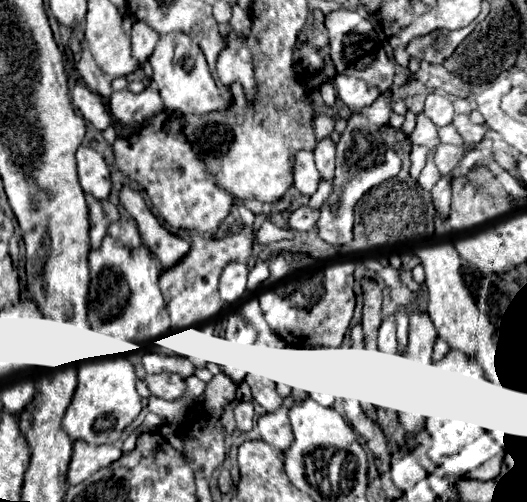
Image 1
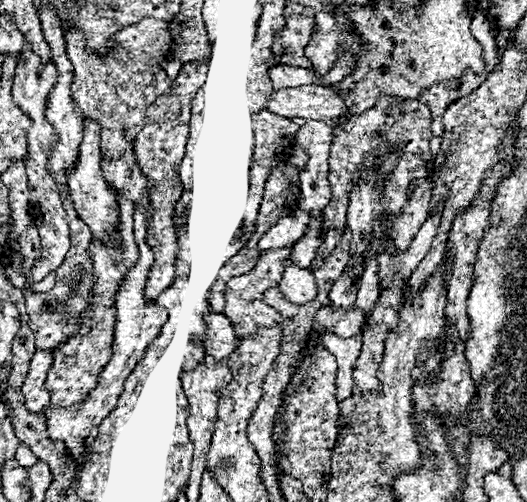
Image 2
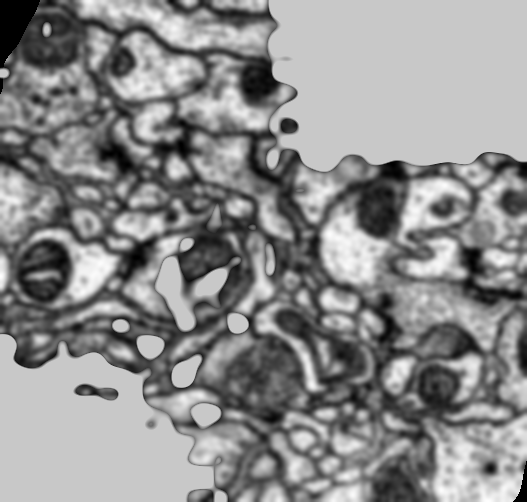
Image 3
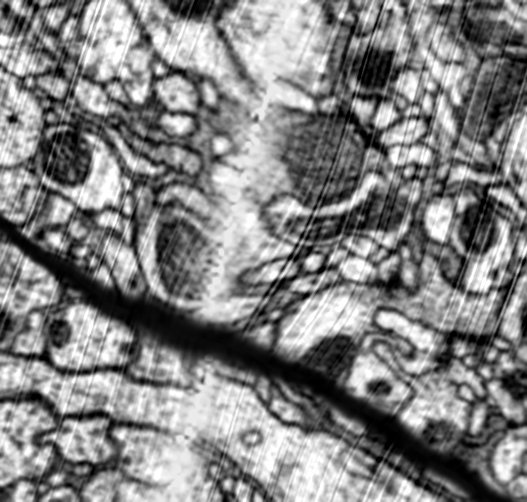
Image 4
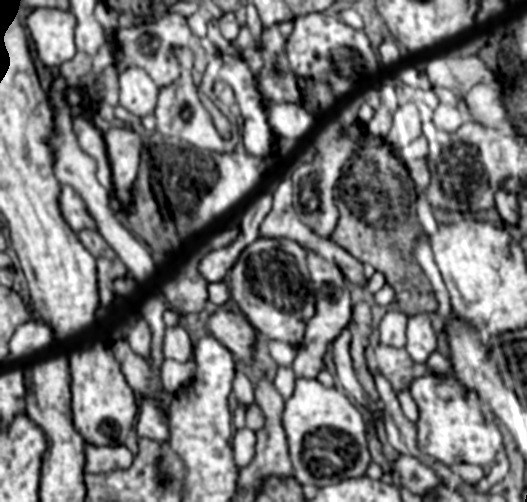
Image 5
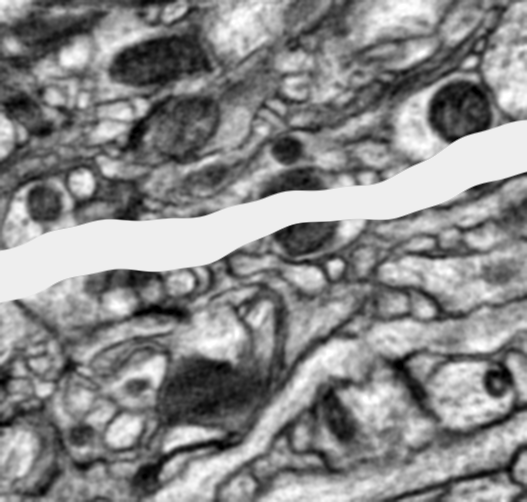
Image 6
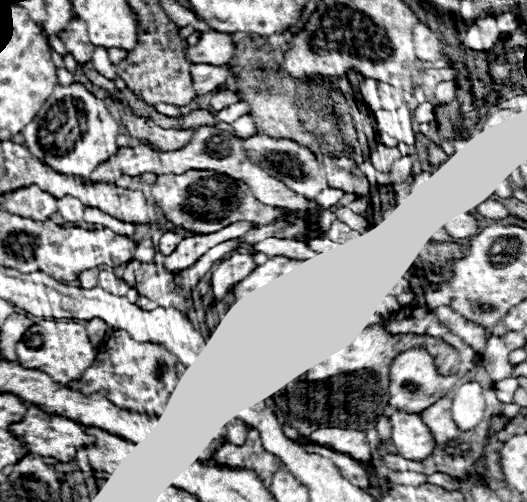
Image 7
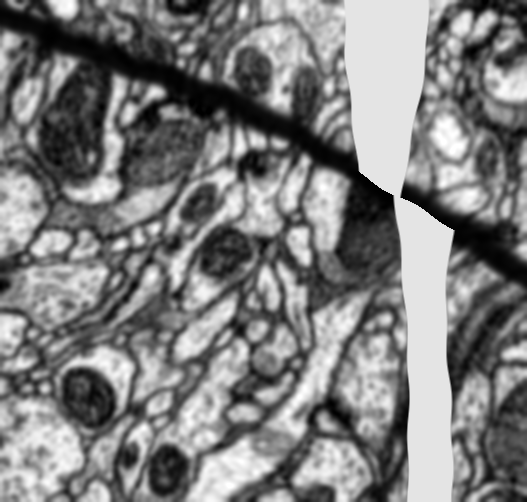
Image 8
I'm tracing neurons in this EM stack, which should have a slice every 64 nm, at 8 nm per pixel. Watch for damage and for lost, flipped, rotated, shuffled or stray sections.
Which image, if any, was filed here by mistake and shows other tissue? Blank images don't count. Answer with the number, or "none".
2

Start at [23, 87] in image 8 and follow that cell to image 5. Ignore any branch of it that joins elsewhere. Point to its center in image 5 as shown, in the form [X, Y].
[508, 212]

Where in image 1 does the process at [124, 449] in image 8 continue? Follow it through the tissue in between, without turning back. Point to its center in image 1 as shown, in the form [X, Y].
[242, 416]

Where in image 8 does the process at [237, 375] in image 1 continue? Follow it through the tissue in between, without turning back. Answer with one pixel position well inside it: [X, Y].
[169, 464]

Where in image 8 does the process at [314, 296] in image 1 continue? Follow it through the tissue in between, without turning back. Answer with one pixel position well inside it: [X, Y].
[230, 252]

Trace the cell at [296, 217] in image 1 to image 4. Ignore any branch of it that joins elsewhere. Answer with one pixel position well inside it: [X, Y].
[282, 270]

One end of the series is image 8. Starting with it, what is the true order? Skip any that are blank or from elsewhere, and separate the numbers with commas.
8, 7, 6, 5, 4, 3, 1

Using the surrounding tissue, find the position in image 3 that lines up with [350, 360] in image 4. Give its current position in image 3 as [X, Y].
[395, 215]

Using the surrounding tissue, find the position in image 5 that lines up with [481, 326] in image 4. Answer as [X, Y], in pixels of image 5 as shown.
[264, 33]

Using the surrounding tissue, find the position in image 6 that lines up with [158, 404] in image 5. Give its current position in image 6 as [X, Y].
[454, 330]

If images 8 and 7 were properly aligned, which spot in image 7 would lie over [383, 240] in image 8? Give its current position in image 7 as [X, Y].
[303, 412]

